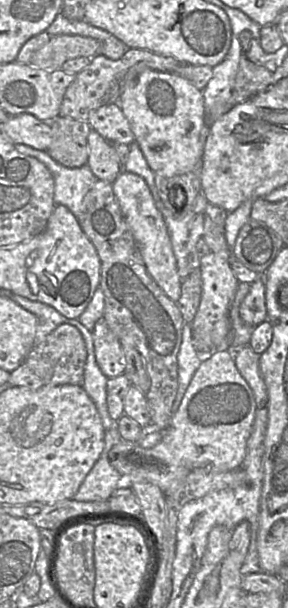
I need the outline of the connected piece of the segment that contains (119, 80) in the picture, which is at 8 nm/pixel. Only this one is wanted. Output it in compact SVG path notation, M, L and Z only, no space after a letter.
M128 49L123 57L111 60L103 55L91 58L91 63L76 74L75 80L68 86L61 107L60 116L79 121L87 121L89 113L108 104L115 104L124 86L146 70L174 72L179 61L148 50Z

